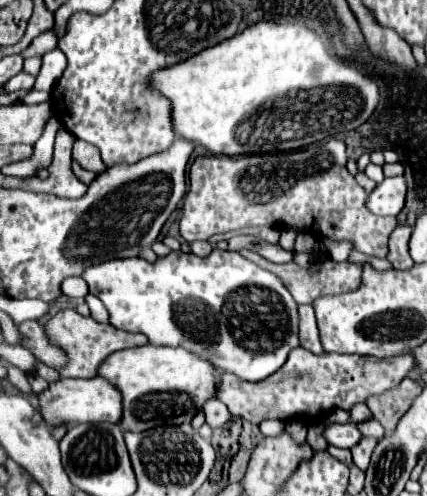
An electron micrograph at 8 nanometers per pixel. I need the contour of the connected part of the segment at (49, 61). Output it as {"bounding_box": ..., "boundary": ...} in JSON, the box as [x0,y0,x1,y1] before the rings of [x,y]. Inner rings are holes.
{"bounding_box":[34,49,66,91],"boundary":[[[52,49],[42,57],[42,69],[36,77],[34,87],[40,91],[52,91],[54,83],[60,79],[60,75],[66,69],[66,55],[60,49]]]}

